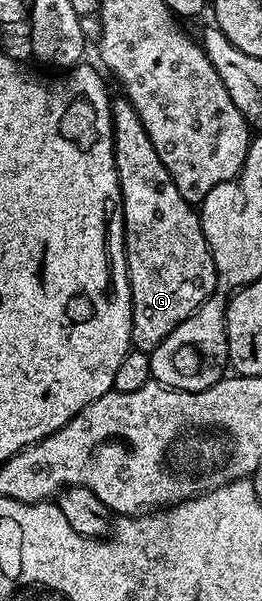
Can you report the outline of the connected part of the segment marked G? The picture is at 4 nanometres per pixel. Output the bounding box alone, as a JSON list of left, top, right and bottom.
[112,96,218,352]

